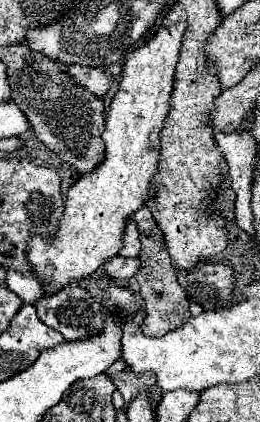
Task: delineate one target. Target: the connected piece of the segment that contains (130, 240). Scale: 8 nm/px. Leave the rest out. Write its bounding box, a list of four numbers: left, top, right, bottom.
[120,222,142,258]

